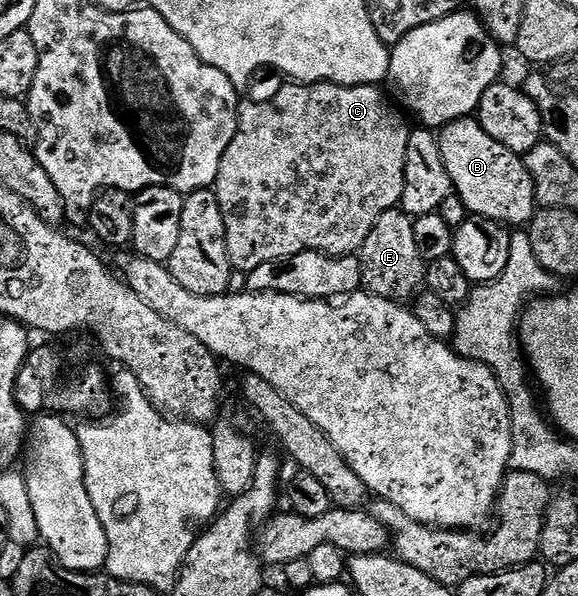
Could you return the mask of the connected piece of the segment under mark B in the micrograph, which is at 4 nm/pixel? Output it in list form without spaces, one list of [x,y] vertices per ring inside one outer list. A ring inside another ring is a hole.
[[[463,117],[461,121],[452,121],[439,130],[440,150],[442,151],[442,163],[446,163],[446,171],[452,180],[452,188],[455,196],[462,199],[469,214],[473,218],[485,221],[497,221],[505,227],[524,227],[531,221],[533,213],[538,206],[534,195],[534,183],[526,171],[521,154],[502,147],[486,131],[482,131],[480,122],[472,117]]]

